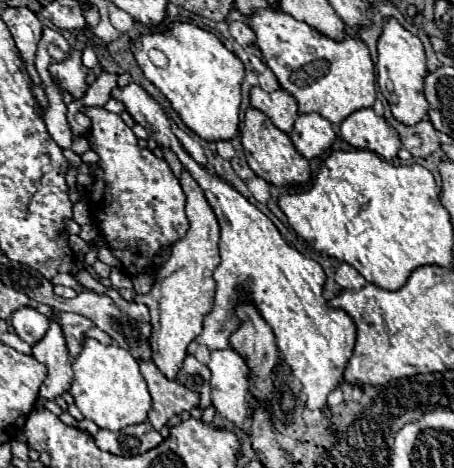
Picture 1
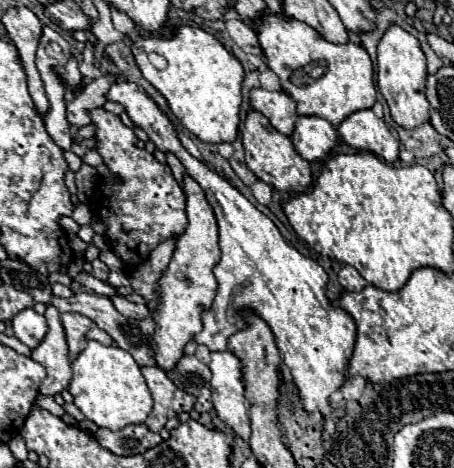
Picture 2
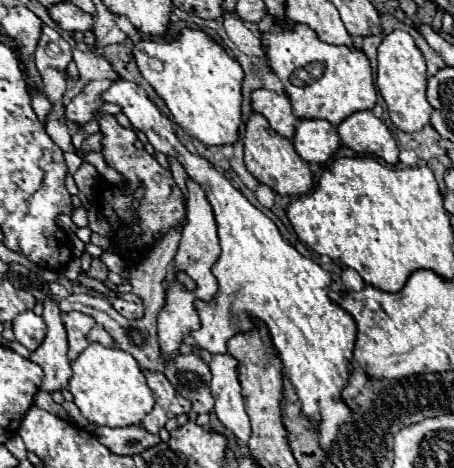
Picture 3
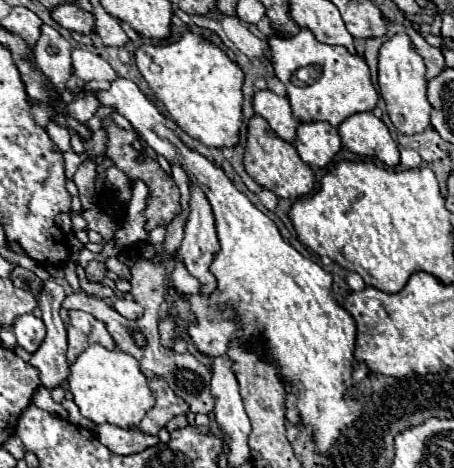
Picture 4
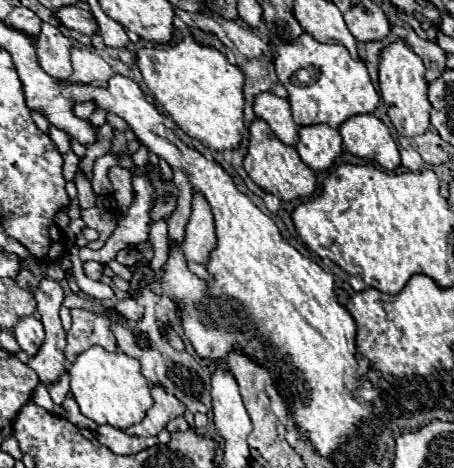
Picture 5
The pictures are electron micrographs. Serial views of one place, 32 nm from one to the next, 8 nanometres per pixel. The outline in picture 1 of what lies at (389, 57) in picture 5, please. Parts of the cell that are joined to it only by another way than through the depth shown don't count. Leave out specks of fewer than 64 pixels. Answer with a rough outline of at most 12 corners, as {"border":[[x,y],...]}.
{"border":[[394,18],[378,40],[378,88],[392,116],[428,118],[422,42]]}

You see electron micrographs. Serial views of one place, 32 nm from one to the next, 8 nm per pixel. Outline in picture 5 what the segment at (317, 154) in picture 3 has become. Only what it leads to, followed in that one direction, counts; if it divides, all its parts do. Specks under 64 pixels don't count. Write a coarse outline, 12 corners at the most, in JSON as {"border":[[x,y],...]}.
{"border":[[302,126],[296,150],[306,166],[328,170],[340,156],[340,132]]}

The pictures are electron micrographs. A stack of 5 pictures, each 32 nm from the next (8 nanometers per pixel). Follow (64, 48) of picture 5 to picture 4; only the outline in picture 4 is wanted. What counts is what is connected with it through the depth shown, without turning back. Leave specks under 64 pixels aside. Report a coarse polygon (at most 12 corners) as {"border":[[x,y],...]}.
{"border":[[42,24],[36,66],[62,92],[72,76],[70,42]]}

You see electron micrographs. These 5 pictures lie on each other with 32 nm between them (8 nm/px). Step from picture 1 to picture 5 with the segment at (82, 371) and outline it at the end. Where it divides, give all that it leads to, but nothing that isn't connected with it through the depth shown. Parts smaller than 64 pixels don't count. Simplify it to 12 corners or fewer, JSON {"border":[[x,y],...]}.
{"border":[[88,348],[70,390],[96,424],[126,430],[152,406],[140,362]]}

